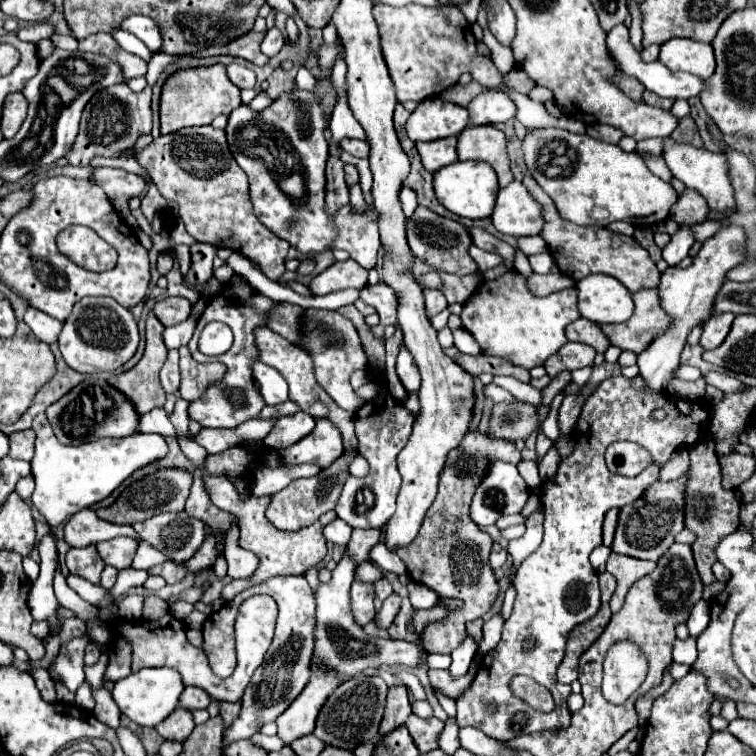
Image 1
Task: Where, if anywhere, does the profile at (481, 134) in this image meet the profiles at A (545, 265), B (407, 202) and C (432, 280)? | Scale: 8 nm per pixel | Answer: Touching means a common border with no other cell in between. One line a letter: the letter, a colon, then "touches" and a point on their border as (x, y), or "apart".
A: apart
B: apart
C: apart

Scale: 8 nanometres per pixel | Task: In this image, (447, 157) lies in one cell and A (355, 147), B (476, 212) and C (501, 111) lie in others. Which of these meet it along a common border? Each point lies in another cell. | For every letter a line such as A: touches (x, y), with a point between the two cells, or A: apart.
A: apart
B: touches (444, 166)
C: apart

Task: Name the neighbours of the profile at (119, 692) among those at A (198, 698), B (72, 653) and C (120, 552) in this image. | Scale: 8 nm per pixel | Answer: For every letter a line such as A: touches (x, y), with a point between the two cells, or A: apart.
A: touches (180, 695)
B: apart
C: apart

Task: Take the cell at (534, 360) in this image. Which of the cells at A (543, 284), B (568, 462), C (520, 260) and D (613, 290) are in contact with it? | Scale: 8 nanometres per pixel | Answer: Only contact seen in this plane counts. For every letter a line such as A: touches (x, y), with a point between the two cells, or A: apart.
A: touches (546, 294)
B: apart
C: touches (519, 273)
D: touches (576, 300)

